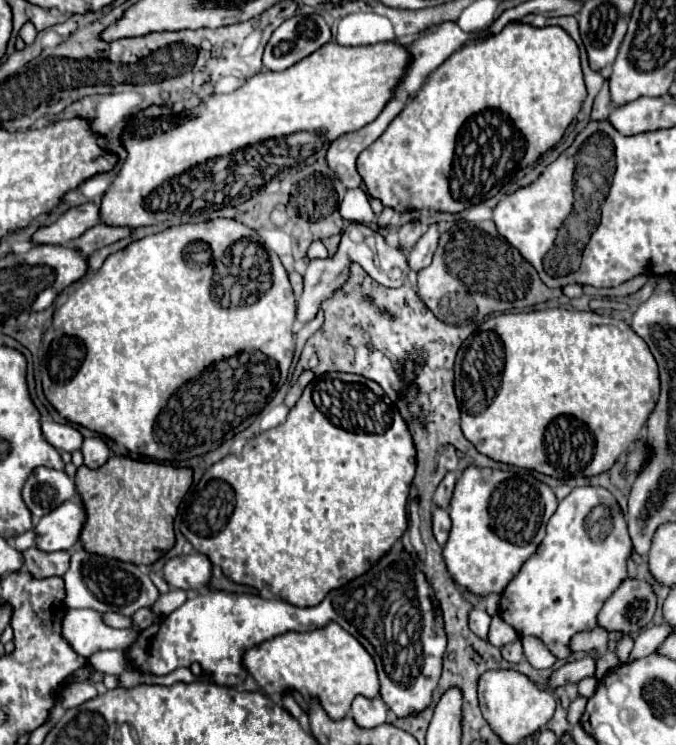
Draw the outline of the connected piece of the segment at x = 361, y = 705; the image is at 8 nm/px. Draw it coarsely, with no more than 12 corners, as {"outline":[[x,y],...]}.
{"outline":[[356,697],[350,717],[362,729],[386,723],[388,707],[380,697]]}

